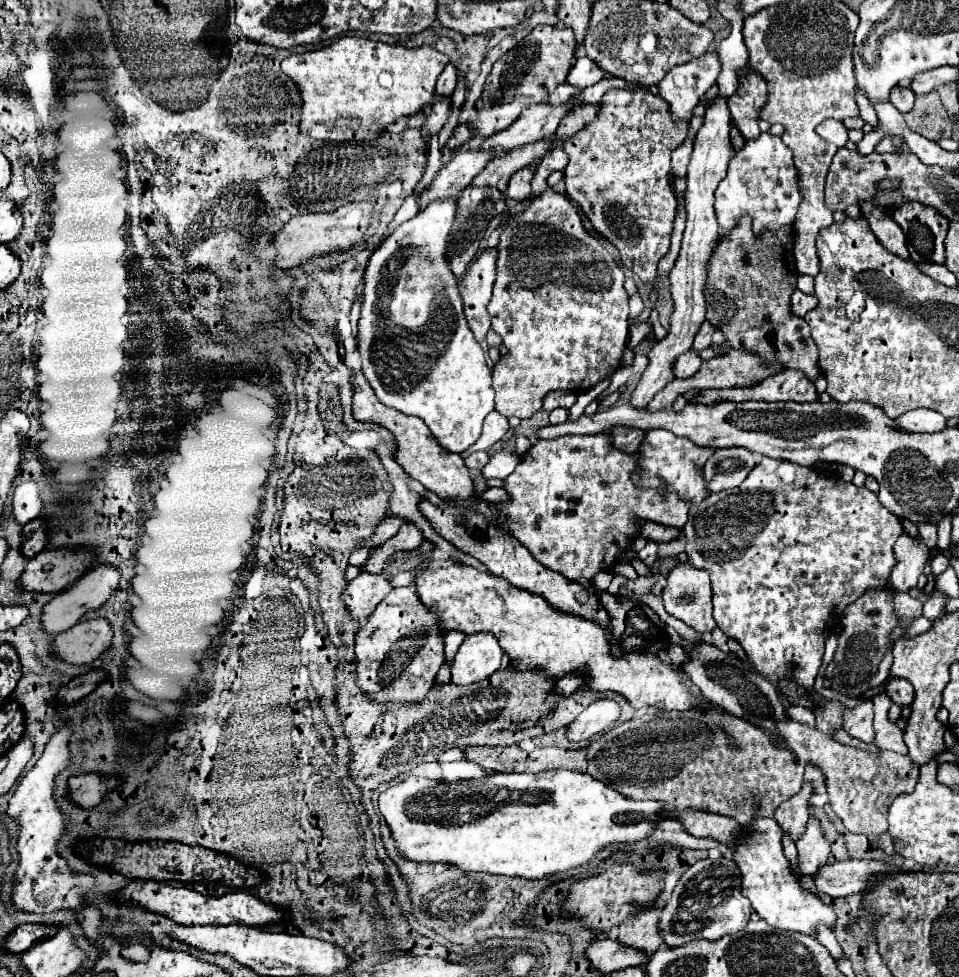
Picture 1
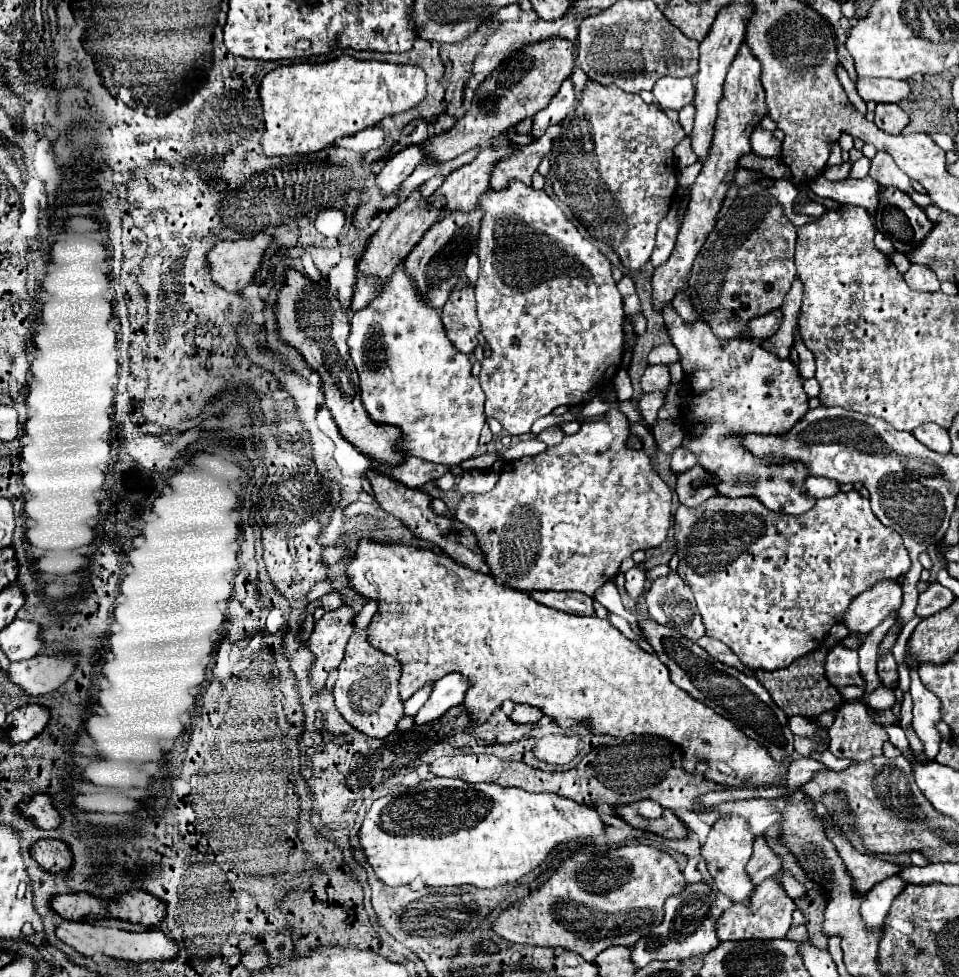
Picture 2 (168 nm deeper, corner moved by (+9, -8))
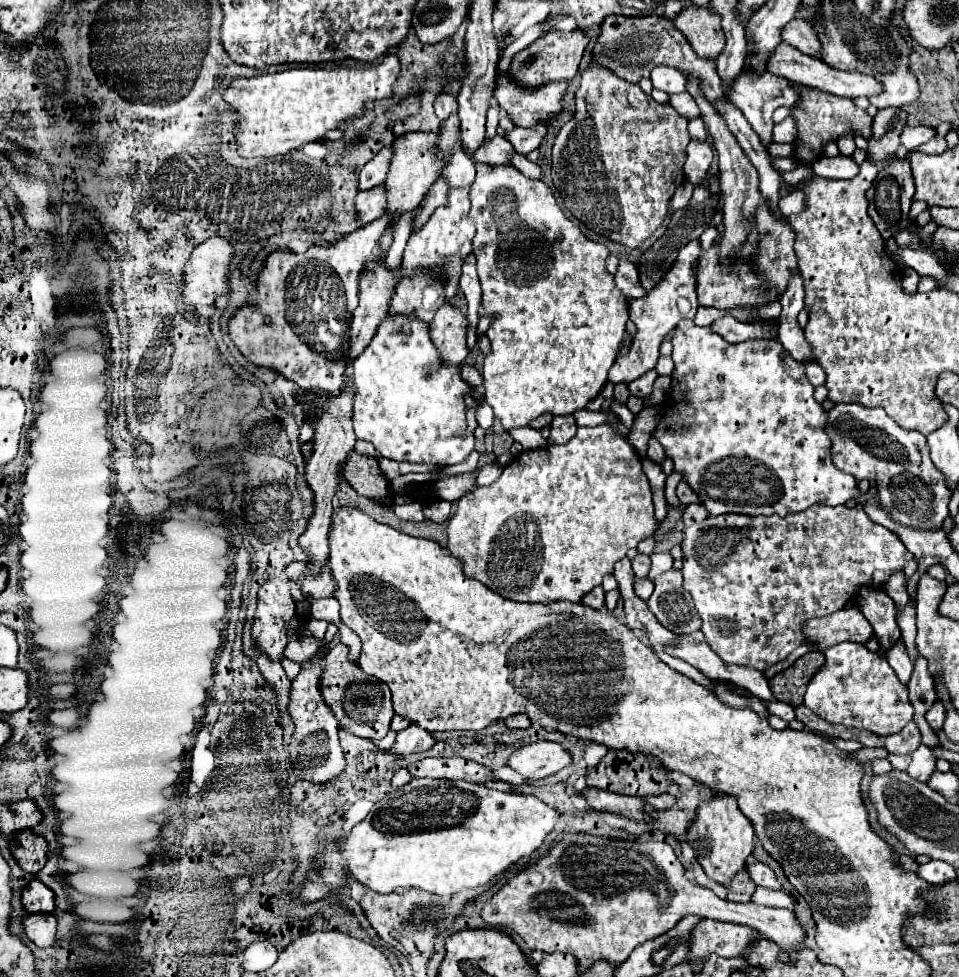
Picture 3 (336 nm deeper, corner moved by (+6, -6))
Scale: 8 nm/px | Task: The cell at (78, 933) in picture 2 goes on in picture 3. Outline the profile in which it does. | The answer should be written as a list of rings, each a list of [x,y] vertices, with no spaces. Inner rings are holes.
[[[27,913],[23,917],[23,929],[37,947],[45,949],[55,945],[57,919],[51,913]]]

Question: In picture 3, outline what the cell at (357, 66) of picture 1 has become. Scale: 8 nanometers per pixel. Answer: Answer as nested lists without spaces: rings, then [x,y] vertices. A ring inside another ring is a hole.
[[[389,53],[383,63],[369,69],[289,69],[283,73],[235,79],[223,93],[223,101],[237,113],[235,145],[243,157],[271,157],[295,151],[309,141],[321,141],[339,123],[361,117],[367,103],[387,99],[399,77],[399,57]]]

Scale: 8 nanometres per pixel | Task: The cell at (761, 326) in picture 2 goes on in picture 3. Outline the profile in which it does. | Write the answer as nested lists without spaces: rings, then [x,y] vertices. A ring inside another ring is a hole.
[[[723,315],[721,319],[717,319],[711,325],[711,331],[719,331],[719,335],[729,343],[741,343],[747,339],[777,339],[777,331],[773,331],[773,327],[765,323],[751,325],[731,315]]]

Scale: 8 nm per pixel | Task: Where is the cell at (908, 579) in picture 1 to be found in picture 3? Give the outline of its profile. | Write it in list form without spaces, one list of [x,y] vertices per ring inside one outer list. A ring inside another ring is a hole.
[[[845,607],[825,619],[809,619],[803,631],[813,651],[825,651],[841,641],[867,643],[873,637],[873,627],[855,607]]]

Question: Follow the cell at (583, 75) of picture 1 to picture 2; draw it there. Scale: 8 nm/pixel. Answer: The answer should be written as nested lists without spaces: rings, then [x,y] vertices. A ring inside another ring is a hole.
[[[568,77],[562,83],[562,87],[558,89],[558,93],[550,99],[548,107],[544,107],[540,113],[534,115],[532,135],[540,137],[546,131],[546,127],[550,127],[554,123],[560,123],[572,111],[572,107],[576,105],[576,101],[578,101],[578,93],[576,93],[574,81]]]

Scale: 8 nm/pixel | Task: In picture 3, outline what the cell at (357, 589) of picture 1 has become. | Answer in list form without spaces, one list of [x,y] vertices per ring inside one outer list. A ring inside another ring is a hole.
[[[319,649],[315,659],[309,659],[301,665],[301,673],[297,675],[297,679],[291,683],[291,695],[289,695],[289,703],[287,703],[287,711],[291,715],[291,721],[295,723],[295,731],[293,731],[293,739],[289,743],[289,759],[293,763],[295,769],[301,771],[301,779],[311,781],[311,783],[319,783],[325,785],[333,779],[337,779],[337,775],[341,775],[341,771],[345,771],[345,755],[343,749],[339,745],[339,723],[335,721],[333,713],[329,711],[329,707],[323,701],[323,695],[319,691],[319,677],[323,671],[323,657],[329,649]]]

